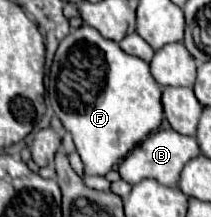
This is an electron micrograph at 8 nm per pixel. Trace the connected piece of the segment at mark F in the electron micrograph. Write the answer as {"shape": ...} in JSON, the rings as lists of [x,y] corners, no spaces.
{"shape":[[[88,24],[72,30],[56,50],[48,98],[54,114],[72,134],[84,162],[84,174],[106,176],[136,144],[162,124],[162,88],[152,78],[148,62],[122,52],[122,48],[100,36]]]}

